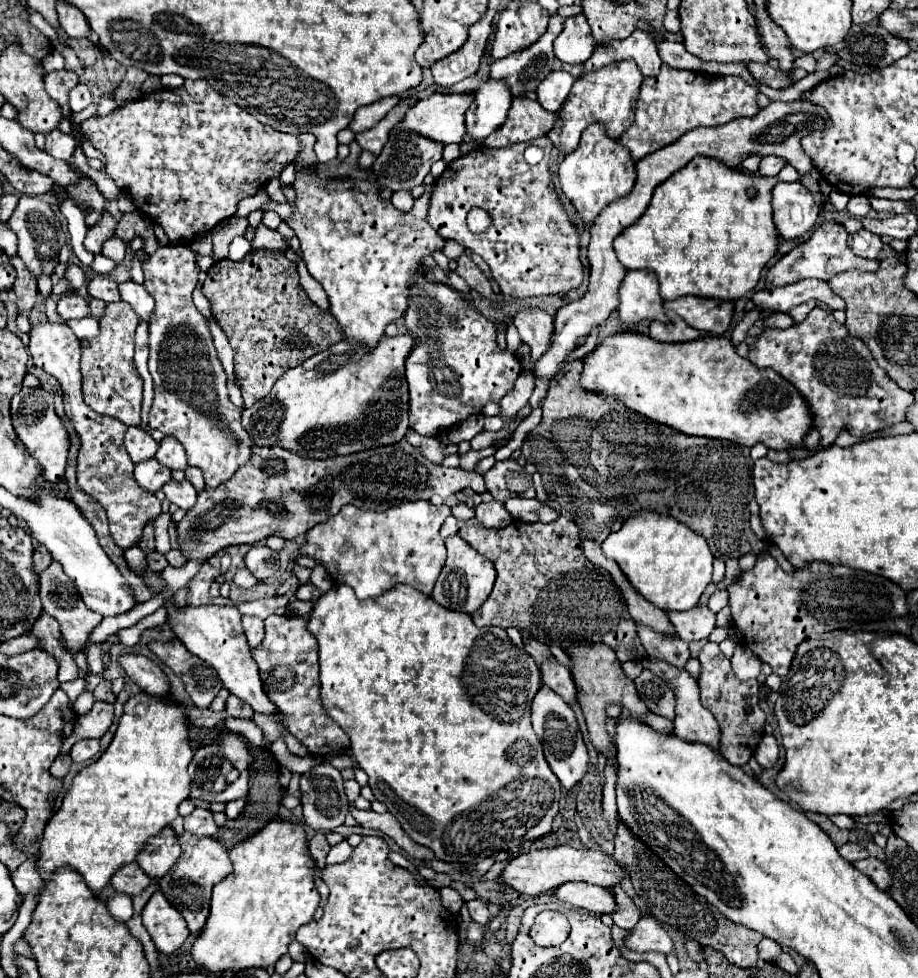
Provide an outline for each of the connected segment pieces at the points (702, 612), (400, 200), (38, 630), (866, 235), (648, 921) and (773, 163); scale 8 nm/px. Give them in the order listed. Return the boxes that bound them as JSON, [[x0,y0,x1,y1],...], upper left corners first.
[[667,607,715,643],[391,189,413,211],[31,613,61,647],[849,229,883,259],[625,917,673,953],[759,155,785,175]]

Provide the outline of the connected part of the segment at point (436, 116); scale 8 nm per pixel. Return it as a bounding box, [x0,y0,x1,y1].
[397,93,475,143]

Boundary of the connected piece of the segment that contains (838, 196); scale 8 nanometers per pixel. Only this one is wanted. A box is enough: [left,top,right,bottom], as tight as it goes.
[821,189,849,211]

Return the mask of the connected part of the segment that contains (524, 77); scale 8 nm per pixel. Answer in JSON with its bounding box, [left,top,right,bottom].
[491,13,565,97]

